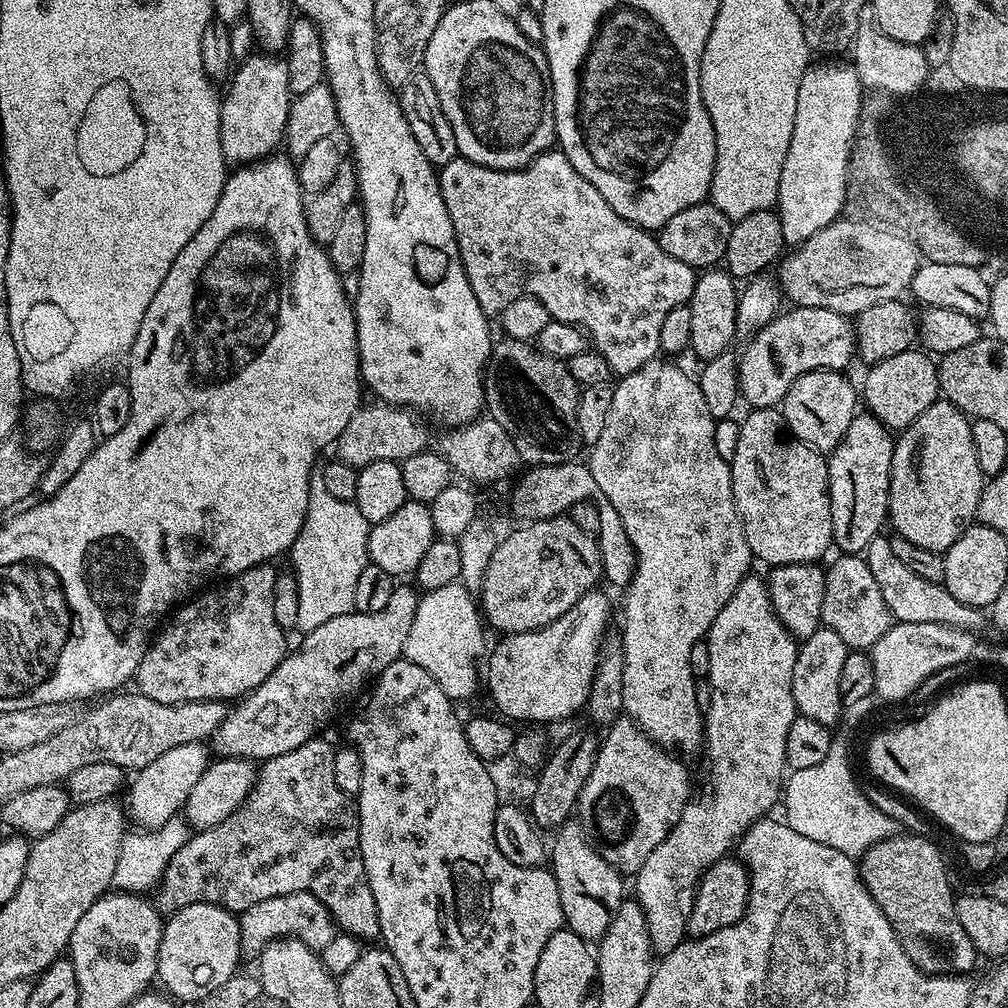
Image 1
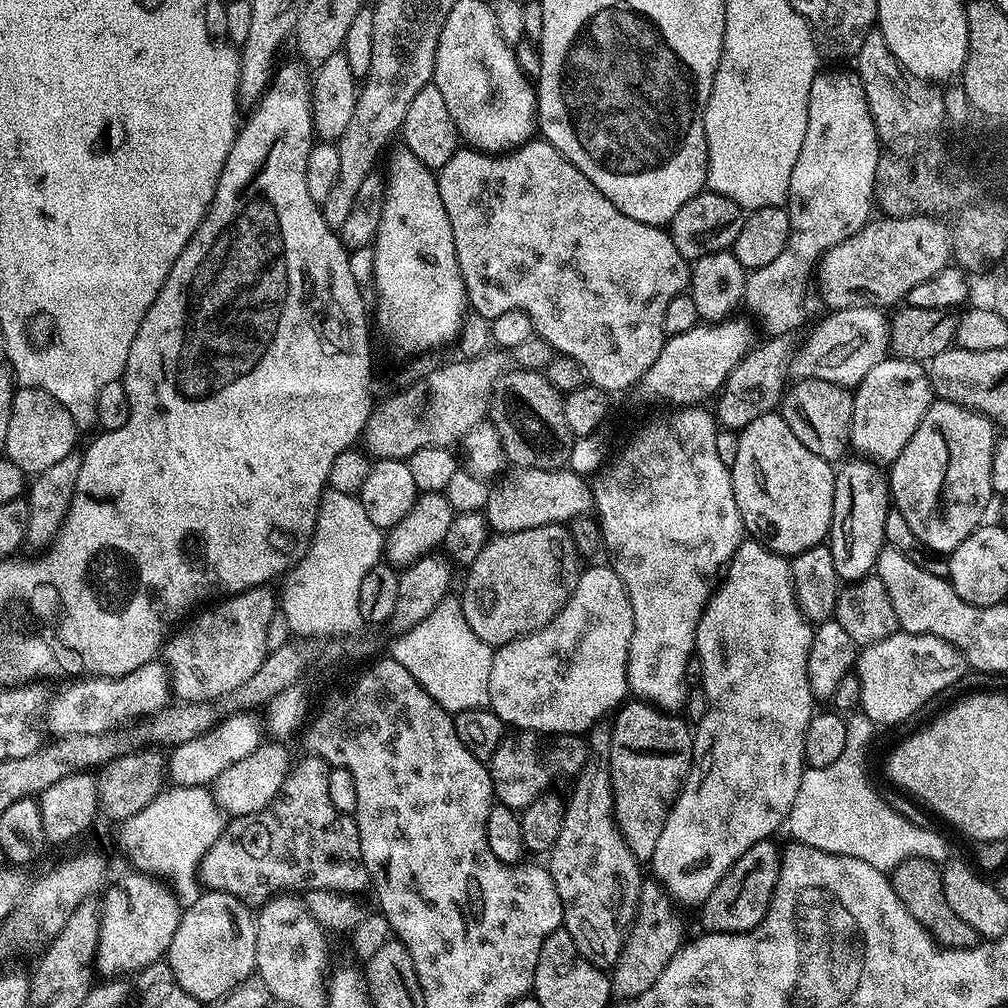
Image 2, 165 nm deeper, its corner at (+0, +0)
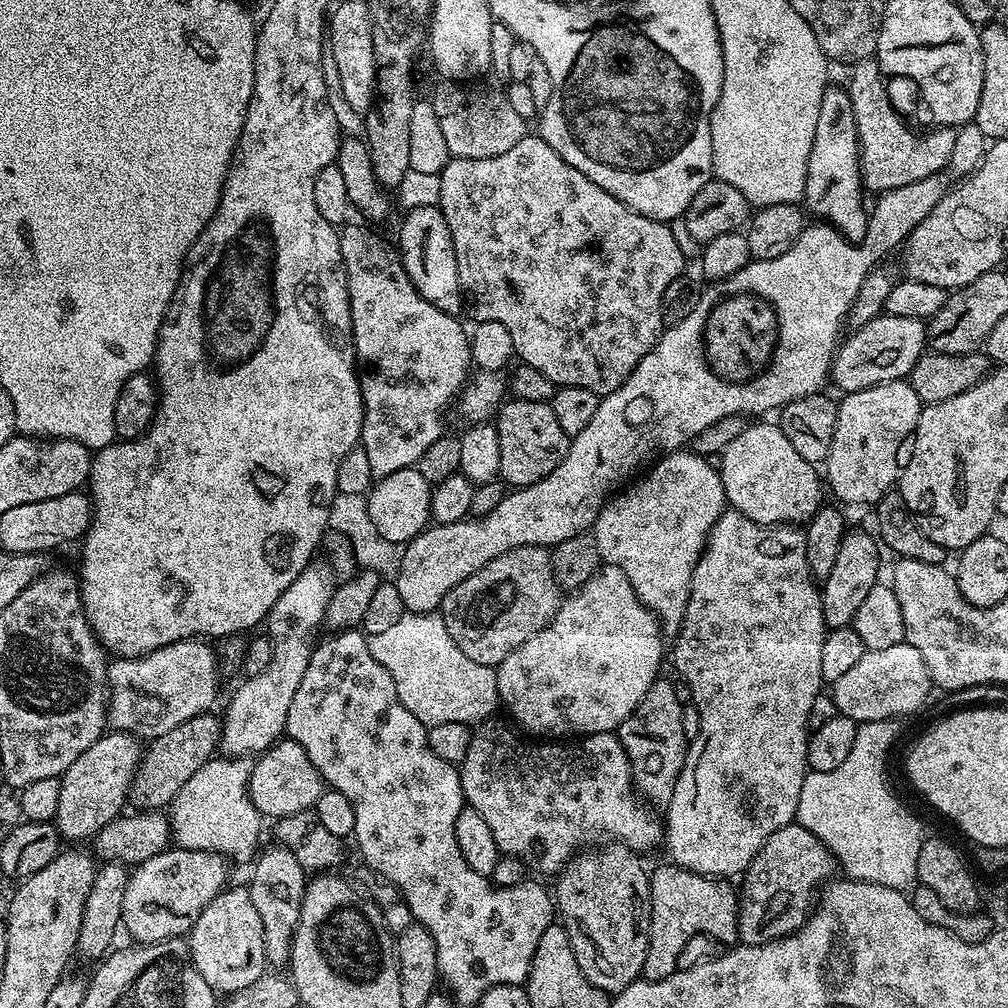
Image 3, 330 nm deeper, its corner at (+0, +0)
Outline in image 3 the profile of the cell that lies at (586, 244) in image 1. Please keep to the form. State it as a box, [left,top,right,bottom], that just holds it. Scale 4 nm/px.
[438,134,686,398]

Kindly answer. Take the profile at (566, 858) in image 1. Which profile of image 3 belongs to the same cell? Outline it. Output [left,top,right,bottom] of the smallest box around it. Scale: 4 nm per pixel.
[554,843,652,994]

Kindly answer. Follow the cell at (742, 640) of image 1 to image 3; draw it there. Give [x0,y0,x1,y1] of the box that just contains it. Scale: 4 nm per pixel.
[666,510,826,878]

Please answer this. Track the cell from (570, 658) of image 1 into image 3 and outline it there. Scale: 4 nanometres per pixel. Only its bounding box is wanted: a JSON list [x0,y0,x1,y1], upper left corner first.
[495,566,666,734]

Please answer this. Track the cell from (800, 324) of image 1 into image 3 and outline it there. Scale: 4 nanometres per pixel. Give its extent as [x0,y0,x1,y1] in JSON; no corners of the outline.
[831,314,926,393]

